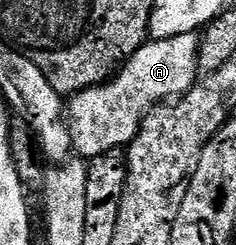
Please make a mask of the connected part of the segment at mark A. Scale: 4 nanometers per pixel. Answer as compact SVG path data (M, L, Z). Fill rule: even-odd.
M196 33L178 35L165 41L152 39L129 57L107 83L75 94L71 99L76 102L75 115L80 132L79 139L74 142L75 148L86 146L83 156L91 159L131 145L141 130L141 126L136 125L136 108L144 109L167 97L180 99L193 92L198 85L196 72L202 69L201 56L202 41Z

